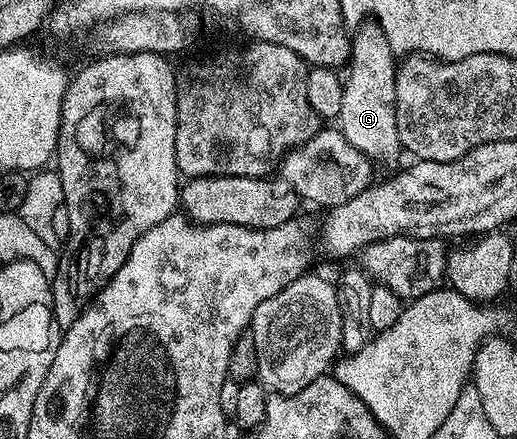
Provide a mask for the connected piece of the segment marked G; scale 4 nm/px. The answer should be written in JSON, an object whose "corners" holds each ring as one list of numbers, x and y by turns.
{"corners":[[375,18,363,20,355,29,358,30,353,30,351,36,351,57,348,62,350,71,343,82,342,109,338,118,338,127,345,138,367,157,376,161,377,159,392,161,402,153,399,143,399,127,395,117,398,59,382,26]]}

